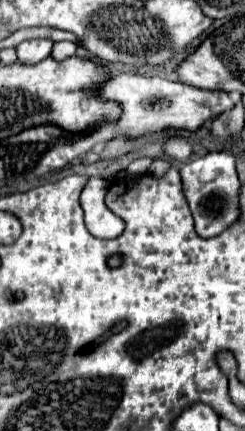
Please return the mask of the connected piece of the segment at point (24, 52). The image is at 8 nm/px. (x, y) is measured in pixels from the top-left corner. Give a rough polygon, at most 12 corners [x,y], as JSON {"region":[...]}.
{"region":[[32,39],[16,45],[22,65],[36,65],[48,57],[50,39]]}

